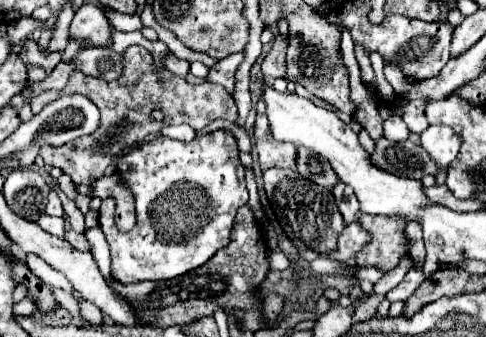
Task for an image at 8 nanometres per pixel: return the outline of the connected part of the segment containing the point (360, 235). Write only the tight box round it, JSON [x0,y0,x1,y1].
[330,218,370,262]

